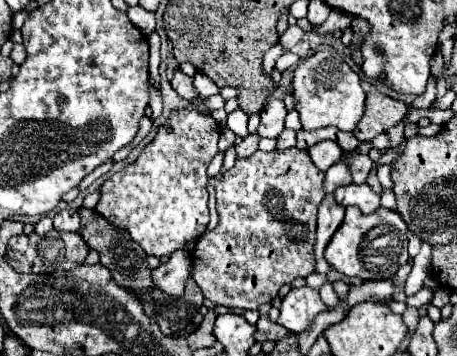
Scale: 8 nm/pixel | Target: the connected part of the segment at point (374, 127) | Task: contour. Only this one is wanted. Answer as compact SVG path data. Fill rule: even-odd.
M364 82L362 88L366 92L366 112L360 124L356 126L354 136L360 142L370 142L374 140L374 136L384 134L392 126L396 126L408 114L408 106L402 100L394 100L382 94L370 82Z

